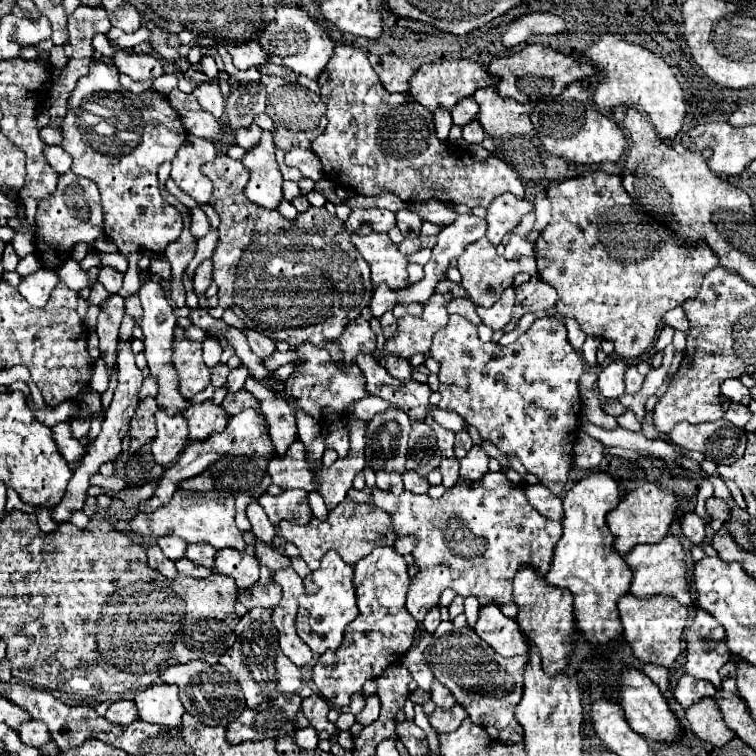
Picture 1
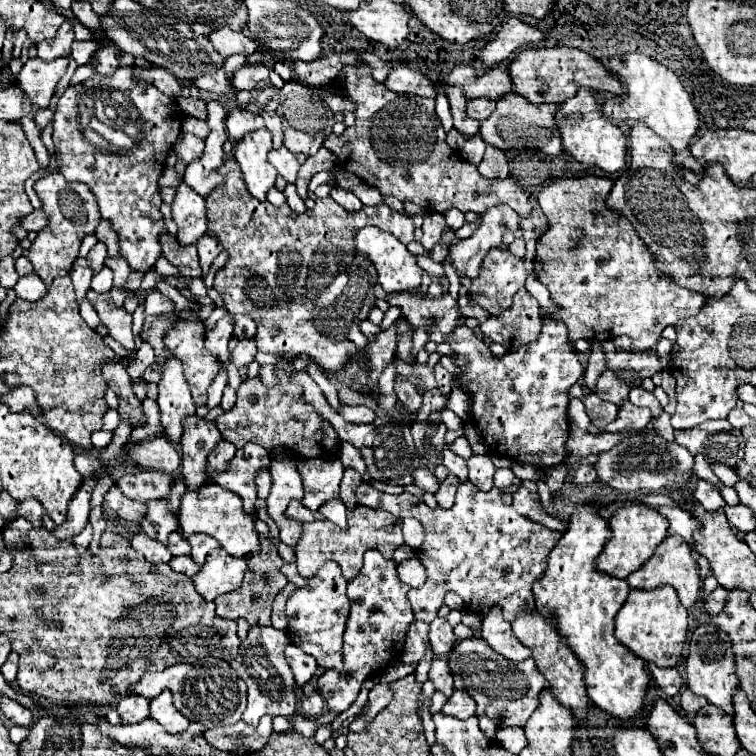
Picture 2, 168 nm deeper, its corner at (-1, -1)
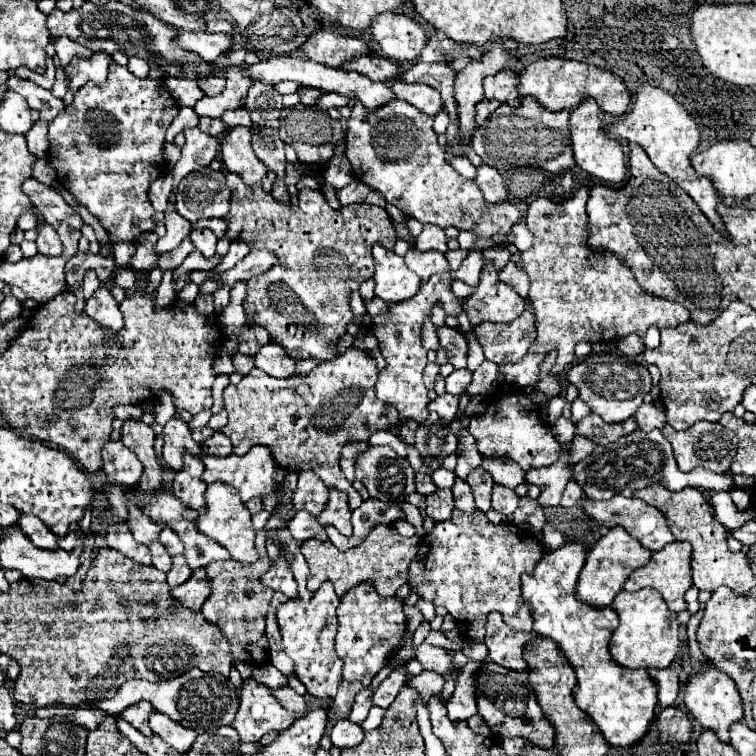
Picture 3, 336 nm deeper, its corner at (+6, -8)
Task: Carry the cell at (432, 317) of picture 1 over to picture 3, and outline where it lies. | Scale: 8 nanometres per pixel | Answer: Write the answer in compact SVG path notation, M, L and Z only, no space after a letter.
M349 347L345 353L337 355L333 361L319 363L305 375L295 373L291 377L279 379L255 367L249 371L249 375L241 379L239 385L229 385L223 391L225 409L229 413L229 423L219 431L231 437L235 455L245 455L253 445L269 445L269 451L273 453L273 459L277 461L277 465L281 465L287 471L289 469L315 471L327 487L347 493L349 507L357 509L363 499L353 489L353 485L343 477L339 469L341 449L347 441L367 441L375 429L389 429L399 421L397 409L393 409L393 405L385 405L383 401L375 397L377 373L379 369L377 369L375 357L371 357L369 351L357 349L357 347Z

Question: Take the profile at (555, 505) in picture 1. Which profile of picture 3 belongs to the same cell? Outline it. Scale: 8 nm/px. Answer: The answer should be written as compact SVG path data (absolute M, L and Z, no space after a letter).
M495 485L493 487L493 509L503 513L503 515L511 515L517 509L517 493L513 489L507 489L503 485Z

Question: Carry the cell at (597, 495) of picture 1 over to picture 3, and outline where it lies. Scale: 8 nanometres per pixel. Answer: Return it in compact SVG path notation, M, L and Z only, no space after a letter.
M565 543L563 547L545 553L545 557L537 563L535 571L531 577L523 577L523 599L533 607L531 615L533 615L533 631L539 633L541 637L547 637L551 641L555 641L561 649L561 653L567 657L567 661L571 663L571 667L575 669L577 675L577 687L575 687L575 703L597 723L597 727L601 729L605 741L609 745L633 745L637 743L649 727L649 721L655 715L655 705L657 705L657 687L655 683L647 677L647 671L631 671L625 669L621 665L617 665L609 653L609 639L613 629L619 623L617 611L613 611L611 607L591 607L589 603L583 603L575 589L577 589L577 579L579 579L579 571L585 563L587 557L587 549L581 543Z

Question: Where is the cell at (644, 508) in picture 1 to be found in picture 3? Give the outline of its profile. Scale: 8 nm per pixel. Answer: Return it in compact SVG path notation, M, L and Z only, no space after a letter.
M613 527L607 531L605 537L601 537L595 547L587 553L585 567L581 569L579 583L577 583L577 597L589 605L607 607L613 603L615 595L621 591L625 579L637 569L643 567L651 559L649 549L645 549L635 537L629 537L625 529Z

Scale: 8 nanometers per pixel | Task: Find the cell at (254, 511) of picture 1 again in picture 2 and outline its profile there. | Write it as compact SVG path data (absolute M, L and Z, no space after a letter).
M248 442L244 448L238 448L234 458L228 462L224 472L212 474L212 482L236 492L244 500L244 510L254 514L256 502L256 474L264 468L270 468L272 456L262 446Z

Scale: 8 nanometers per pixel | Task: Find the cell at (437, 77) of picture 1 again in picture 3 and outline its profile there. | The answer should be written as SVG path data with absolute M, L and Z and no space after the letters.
M501 71L493 77L485 77L485 99L497 99L507 105L519 105L517 75L513 71Z

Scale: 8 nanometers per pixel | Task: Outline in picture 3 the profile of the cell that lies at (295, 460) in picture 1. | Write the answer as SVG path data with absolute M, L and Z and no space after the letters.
M329 489L329 501L327 501L325 509L317 515L317 521L321 525L335 525L339 533L351 535L349 519L351 519L351 509L347 505L347 495L337 489Z

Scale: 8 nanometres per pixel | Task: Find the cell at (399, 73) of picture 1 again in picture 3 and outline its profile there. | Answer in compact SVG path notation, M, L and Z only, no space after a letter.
M393 81L393 85L389 85L389 89L393 89L393 93L403 99L409 101L411 105L415 105L417 109L425 111L427 115L435 115L443 109L441 103L441 95L437 89L429 87L429 85L419 85L419 83L403 83L403 81Z

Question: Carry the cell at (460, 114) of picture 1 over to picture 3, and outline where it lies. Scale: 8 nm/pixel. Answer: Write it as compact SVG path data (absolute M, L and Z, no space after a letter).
M483 99L483 101L479 101L477 105L475 105L475 125L479 127L497 107L499 107L501 103L499 101L489 101L489 99Z

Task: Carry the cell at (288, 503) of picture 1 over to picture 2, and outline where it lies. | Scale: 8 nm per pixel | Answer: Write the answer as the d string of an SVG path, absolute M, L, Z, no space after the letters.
M292 500L292 502L290 502L290 506L286 508L286 516L294 518L294 520L298 520L298 522L316 522L316 520L322 520L322 518L324 518L320 512L308 510L308 508L306 508L302 502L298 502L298 500Z

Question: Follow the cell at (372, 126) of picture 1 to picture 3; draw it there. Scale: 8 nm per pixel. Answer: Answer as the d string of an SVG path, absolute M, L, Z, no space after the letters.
M393 99L389 105L381 105L381 109L375 109L369 113L365 105L355 103L349 119L347 129L347 149L345 155L353 167L355 179L363 181L371 189L379 191L389 205L399 207L407 215L415 217L419 223L435 223L439 227L457 227L467 229L479 237L491 237L495 233L509 233L511 227L521 219L521 211L515 203L501 201L501 203L487 203L475 185L475 181L461 177L453 167L445 163L445 151L437 145L437 133L431 127L433 119L427 113L421 113L413 105L401 99Z

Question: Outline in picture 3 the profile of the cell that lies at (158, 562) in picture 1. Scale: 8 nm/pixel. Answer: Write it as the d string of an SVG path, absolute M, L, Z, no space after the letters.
M129 531L109 533L107 535L107 543L109 543L109 547L117 549L125 557L129 557L129 559L133 559L137 563L143 563L143 565L151 565L151 553L149 553L147 545L137 543Z

